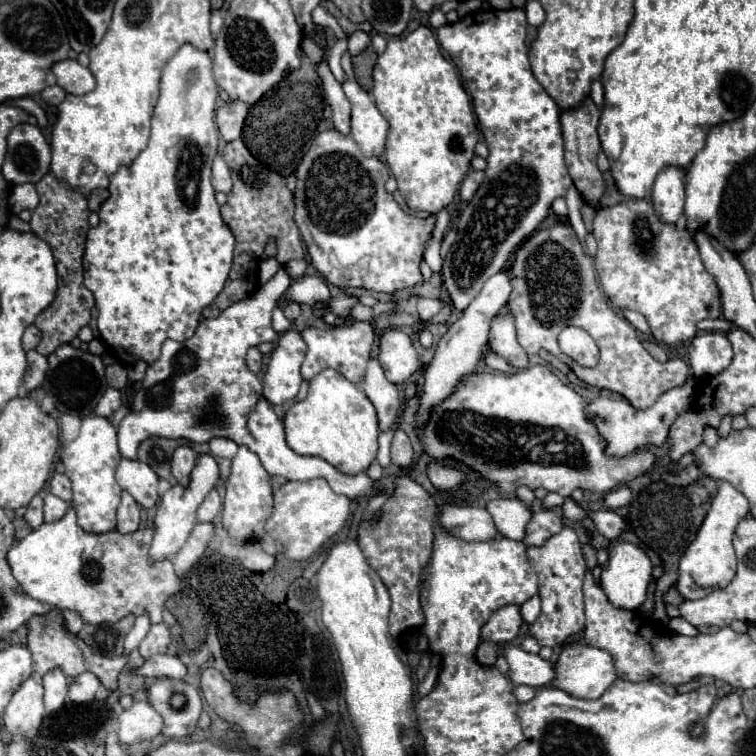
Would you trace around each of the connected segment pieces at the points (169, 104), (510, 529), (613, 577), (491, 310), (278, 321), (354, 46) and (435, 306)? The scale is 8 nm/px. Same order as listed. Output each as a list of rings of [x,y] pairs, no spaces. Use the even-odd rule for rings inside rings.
[[[189,43],[183,45],[165,65],[159,79],[159,101],[151,113],[151,134],[147,147],[129,167],[119,167],[111,177],[109,199],[101,205],[99,227],[89,229],[83,255],[85,281],[99,311],[97,327],[101,341],[119,357],[135,357],[155,363],[165,339],[185,341],[199,327],[201,311],[221,293],[233,263],[235,235],[223,221],[215,191],[211,187],[211,161],[219,147],[215,125],[217,85],[211,57]]]
[[[493,499],[487,503],[485,509],[493,517],[493,523],[503,537],[517,541],[523,539],[525,525],[531,519],[531,511],[519,499]]]
[[[615,543],[601,571],[601,589],[615,607],[637,609],[645,601],[651,571],[649,557],[637,545]]]
[[[501,271],[497,275],[493,275],[481,289],[481,293],[473,299],[473,303],[463,311],[463,317],[449,325],[449,331],[443,335],[443,339],[439,341],[439,347],[435,351],[433,361],[427,365],[427,373],[425,373],[425,385],[421,391],[421,405],[417,411],[417,425],[423,425],[427,421],[427,415],[431,411],[431,407],[435,403],[441,403],[447,395],[451,395],[451,391],[455,391],[455,387],[459,385],[459,381],[463,379],[463,375],[471,375],[479,363],[479,359],[485,355],[487,351],[487,335],[489,335],[489,323],[491,319],[505,307],[507,299],[511,293],[511,283],[509,283],[509,271]]]
[[[277,307],[275,311],[273,311],[273,329],[281,335],[281,333],[285,333],[287,329],[291,327],[291,321],[283,315],[283,311]]]
[[[355,31],[351,37],[349,37],[349,53],[351,55],[359,55],[367,45],[369,45],[369,35],[365,31]]]
[[[419,297],[419,303],[417,303],[417,313],[419,313],[421,323],[423,323],[423,325],[429,325],[431,317],[433,317],[433,315],[437,315],[441,307],[443,307],[443,303],[441,303],[441,301]]]

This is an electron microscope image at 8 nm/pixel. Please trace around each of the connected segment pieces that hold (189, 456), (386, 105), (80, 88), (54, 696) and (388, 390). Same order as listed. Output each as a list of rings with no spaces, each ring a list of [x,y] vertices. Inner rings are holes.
[[[179,447],[179,449],[175,451],[171,471],[173,471],[175,481],[177,481],[181,487],[187,487],[187,485],[189,485],[191,471],[193,471],[195,463],[197,463],[197,455],[193,453],[193,449],[189,449],[189,447]]]
[[[427,25],[417,27],[403,39],[389,39],[385,53],[379,55],[373,69],[373,91],[369,91],[369,95],[373,97],[375,107],[391,125],[387,135],[385,161],[397,179],[397,187],[407,207],[413,211],[427,211],[431,215],[437,215],[453,201],[461,181],[469,173],[473,147],[479,139],[479,133],[475,129],[475,115],[471,121],[469,95],[457,75],[457,69],[443,55],[433,31]]]
[[[73,59],[55,63],[53,73],[57,77],[57,85],[71,95],[85,95],[95,89],[95,77],[91,75],[91,71]]]
[[[49,671],[43,677],[45,687],[45,711],[47,715],[59,711],[67,699],[67,677],[61,671]]]
[[[373,357],[369,361],[367,367],[367,377],[361,385],[361,389],[365,391],[365,395],[371,399],[371,403],[377,409],[377,417],[379,417],[379,427],[381,431],[387,431],[395,419],[397,407],[399,407],[399,389],[395,383],[391,383],[385,375],[383,369],[377,361],[377,357]]]

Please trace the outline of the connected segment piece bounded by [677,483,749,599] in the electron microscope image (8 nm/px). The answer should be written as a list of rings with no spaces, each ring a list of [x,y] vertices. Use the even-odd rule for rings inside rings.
[[[729,483],[719,485],[719,493],[715,495],[709,515],[705,517],[695,541],[691,547],[687,547],[681,563],[679,563],[679,579],[677,589],[683,595],[683,599],[701,599],[703,595],[709,595],[715,589],[725,587],[735,577],[737,557],[733,549],[733,533],[741,519],[749,517],[749,501],[743,493],[739,493]]]

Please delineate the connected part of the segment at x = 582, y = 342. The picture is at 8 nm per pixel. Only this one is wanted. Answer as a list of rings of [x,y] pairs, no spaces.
[[[565,327],[561,331],[561,351],[583,367],[593,367],[599,361],[599,349],[587,331],[579,327]]]

